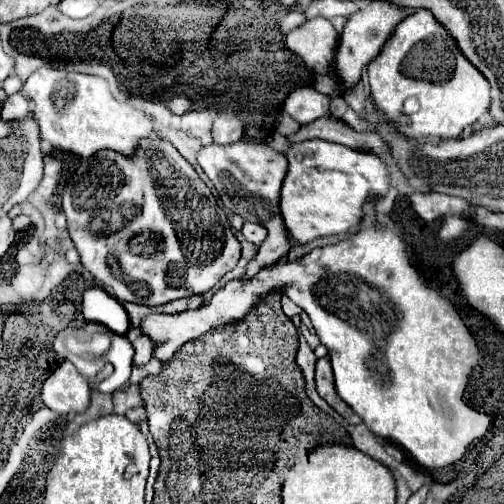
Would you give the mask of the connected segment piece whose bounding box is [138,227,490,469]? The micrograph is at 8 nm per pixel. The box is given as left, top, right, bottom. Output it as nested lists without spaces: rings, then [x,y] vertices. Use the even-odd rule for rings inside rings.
[[[368,227],[352,235],[350,241],[354,245],[326,245],[312,249],[296,261],[278,261],[260,269],[252,279],[246,281],[232,279],[214,293],[208,305],[200,305],[198,309],[188,309],[176,315],[152,313],[142,319],[138,329],[154,343],[152,357],[164,363],[170,361],[184,343],[200,339],[202,335],[212,333],[222,325],[240,321],[254,305],[258,305],[266,293],[282,287],[282,293],[310,315],[316,335],[330,351],[328,357],[336,377],[336,391],[362,417],[362,421],[378,437],[400,443],[406,451],[410,451],[414,461],[426,469],[452,465],[462,459],[466,447],[474,439],[484,437],[490,427],[488,415],[476,413],[462,401],[470,371],[476,361],[482,359],[482,351],[478,349],[472,333],[464,325],[454,305],[444,295],[432,291],[420,281],[416,269],[406,257],[402,239],[394,231],[376,231],[374,227]],[[360,281],[372,287],[368,297],[364,293],[366,287]]]

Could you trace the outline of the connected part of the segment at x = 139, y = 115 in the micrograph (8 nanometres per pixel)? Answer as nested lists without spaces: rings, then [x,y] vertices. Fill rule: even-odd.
[[[38,69],[28,77],[24,89],[34,103],[32,117],[40,127],[40,139],[82,159],[90,159],[102,149],[134,157],[140,141],[156,135],[152,119],[128,101],[116,101],[102,77]]]

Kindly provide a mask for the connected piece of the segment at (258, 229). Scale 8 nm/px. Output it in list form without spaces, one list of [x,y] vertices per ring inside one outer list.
[[[244,223],[242,233],[244,233],[244,237],[248,241],[252,241],[256,245],[260,245],[260,241],[264,241],[264,237],[266,237],[266,229],[262,225],[258,225],[258,223]]]

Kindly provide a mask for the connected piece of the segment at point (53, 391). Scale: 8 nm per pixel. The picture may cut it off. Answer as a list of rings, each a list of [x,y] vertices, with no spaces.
[[[64,361],[42,385],[42,401],[46,407],[50,407],[52,411],[60,413],[60,415],[66,415],[70,411],[84,411],[90,403],[90,387],[88,387],[88,381],[76,371],[76,367],[70,363],[70,361]]]

